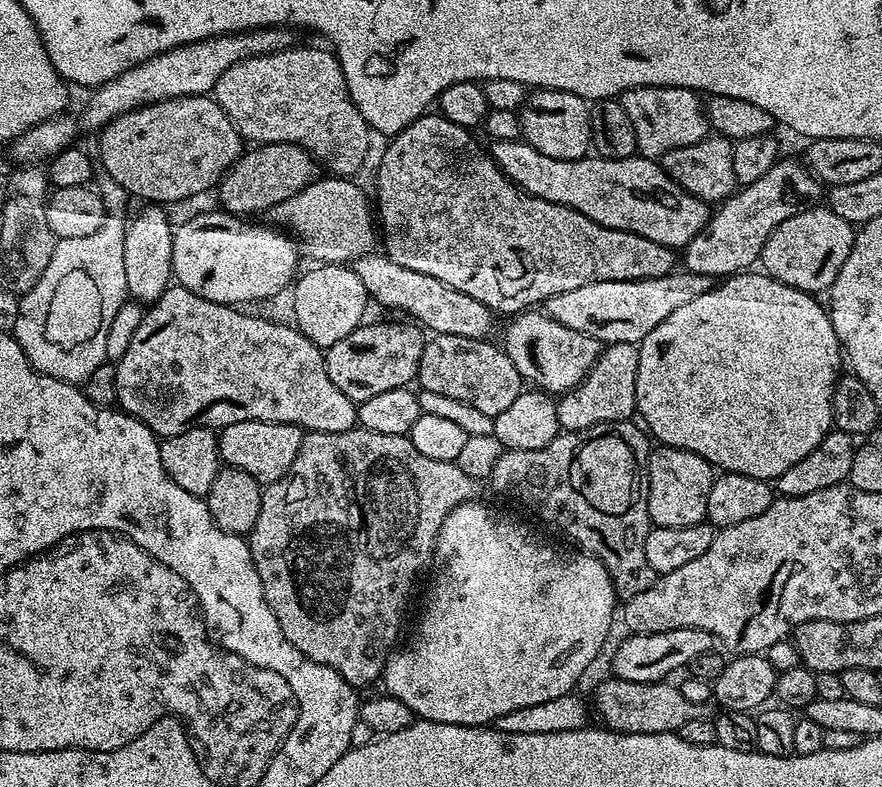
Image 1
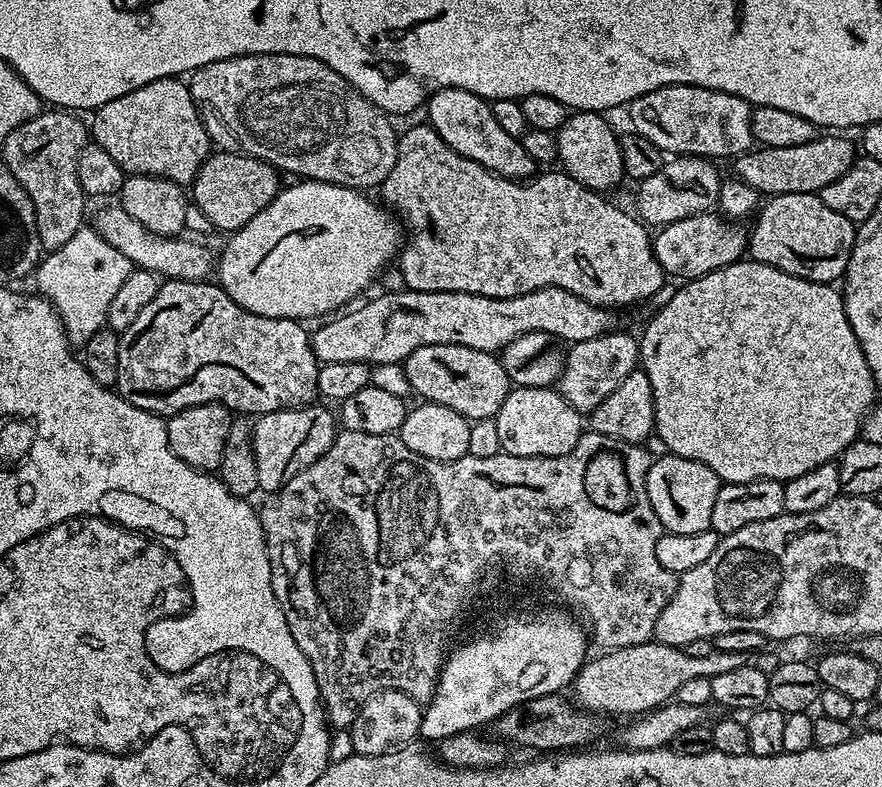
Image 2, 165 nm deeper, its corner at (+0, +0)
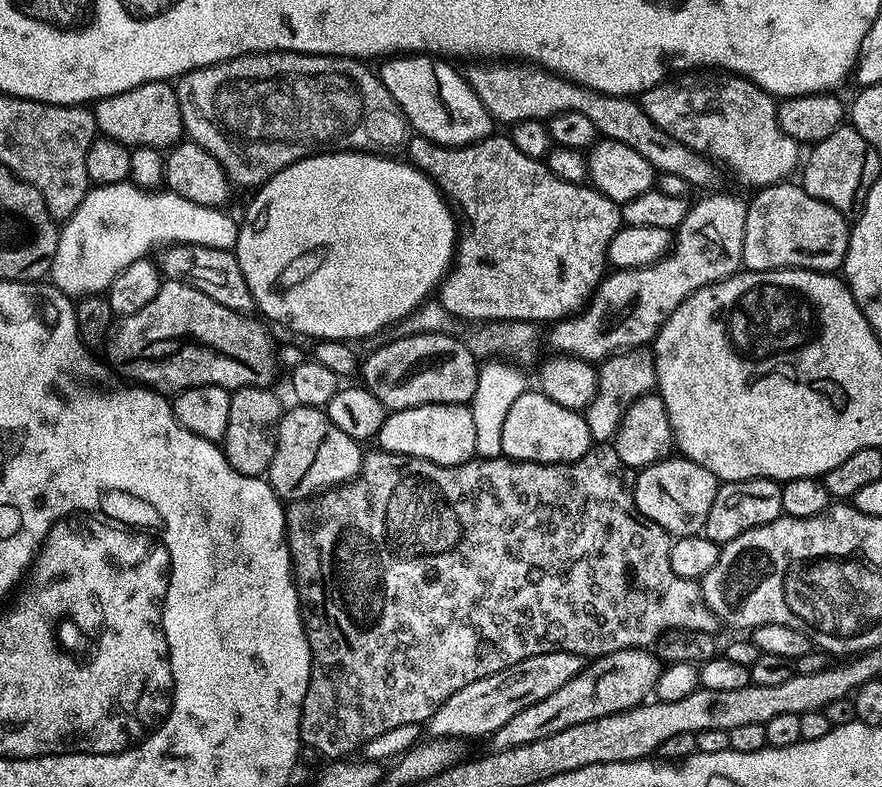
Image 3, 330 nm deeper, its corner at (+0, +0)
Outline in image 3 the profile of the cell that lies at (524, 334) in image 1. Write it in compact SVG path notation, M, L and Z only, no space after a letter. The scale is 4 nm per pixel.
M647 347L621 350L599 365L596 377L598 386L592 401L583 409L582 415L593 441L608 442L613 439L626 414L626 410L638 398L649 395L656 387L656 367L651 351Z

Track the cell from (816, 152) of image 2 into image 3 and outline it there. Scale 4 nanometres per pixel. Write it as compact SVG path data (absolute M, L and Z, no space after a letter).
M500 62L495 66L472 67L476 68L466 72L466 79L478 94L478 98L482 98L482 106L486 106L486 110L491 114L493 121L500 123L501 120L505 126L511 126L523 120L543 120L546 122L552 116L557 116L562 112L586 114L586 118L590 118L590 122L594 122L597 133L603 139L622 142L622 146L630 146L630 150L638 150L638 154L642 154L642 158L646 158L646 162L650 162L650 166L657 173L665 172L666 175L673 176L673 181L687 184L693 189L704 188L700 190L708 194L721 187L720 172L716 169L719 168L717 161L713 160L711 155L694 150L690 146L678 142L678 138L666 134L666 130L662 130L662 126L655 124L650 118L650 114L646 114L646 110L635 99L626 96L611 96L605 92L595 92L582 87L580 84L575 84L573 80L566 80L554 72L548 72L539 66L529 66L524 62Z

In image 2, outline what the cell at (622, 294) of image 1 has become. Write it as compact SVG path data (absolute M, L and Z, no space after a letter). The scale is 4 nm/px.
M539 288L514 298L411 290L381 291L379 295L373 300L360 302L365 304L357 303L351 310L341 311L325 319L321 323L325 324L317 332L311 333L312 352L320 364L362 362L369 366L399 365L410 354L414 354L418 346L439 344L470 346L470 350L496 354L514 338L531 332L545 332L561 342L573 345L604 336L617 327L615 311L600 308L597 304L578 298L576 294L570 294L570 290L561 288Z

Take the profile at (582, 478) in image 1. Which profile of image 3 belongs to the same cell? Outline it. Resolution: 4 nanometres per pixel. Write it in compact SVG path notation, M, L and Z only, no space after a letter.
M600 442L589 448L588 452L582 458L578 458L569 464L535 464L525 460L510 460L499 458L492 460L483 460L473 458L467 460L465 464L455 464L454 466L442 466L422 458L413 456L403 456L383 450L376 452L365 451L360 462L360 472L352 480L344 484L338 484L335 488L329 488L323 492L318 492L314 496L307 496L305 500L293 500L284 510L284 534L288 538L288 553L292 559L292 578L296 581L296 593L300 599L300 616L304 619L304 633L310 646L312 655L312 669L310 670L310 682L306 690L304 705L300 708L300 738L305 745L308 744L316 752L321 752L327 758L344 758L355 750L363 749L367 740L378 738L398 726L407 724L423 725L431 721L432 716L440 706L452 694L458 694L462 686L470 686L470 682L478 682L490 674L498 674L526 658L534 658L538 654L550 654L551 652L573 652L576 656L585 658L597 658L606 656L614 651L626 650L627 648L647 649L655 645L658 637L664 632L669 632L675 628L682 630L702 630L713 634L721 631L722 625L720 619L706 606L704 601L703 587L695 580L678 578L674 570L670 570L670 546L673 537L658 522L646 518L642 510L638 510L636 499L632 493L633 485L630 483L629 469L625 468L622 458L618 458L615 447L608 442Z

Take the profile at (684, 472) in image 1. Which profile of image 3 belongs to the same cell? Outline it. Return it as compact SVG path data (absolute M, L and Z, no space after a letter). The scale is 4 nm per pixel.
M665 458L648 468L641 468L635 473L632 493L638 510L646 518L658 522L673 537L694 536L703 533L706 514L714 502L718 481L706 466L683 458Z

